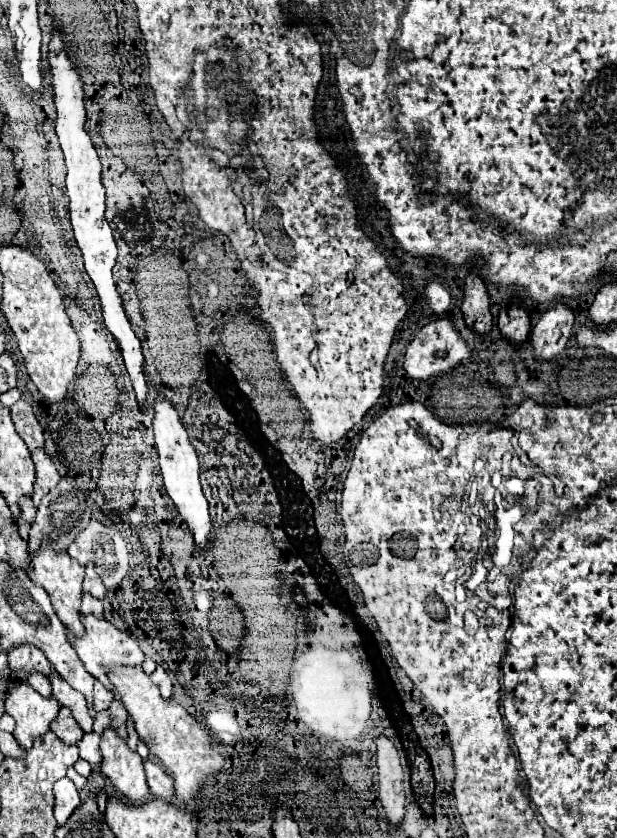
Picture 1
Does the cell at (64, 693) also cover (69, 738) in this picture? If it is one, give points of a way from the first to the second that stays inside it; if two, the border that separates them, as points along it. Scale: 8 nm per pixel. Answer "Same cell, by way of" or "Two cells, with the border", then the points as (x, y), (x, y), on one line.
Two cells, with the border (61, 706), (68, 707), (72, 711), (74, 718), (80, 723), (80, 726), (84, 729), (85, 733)

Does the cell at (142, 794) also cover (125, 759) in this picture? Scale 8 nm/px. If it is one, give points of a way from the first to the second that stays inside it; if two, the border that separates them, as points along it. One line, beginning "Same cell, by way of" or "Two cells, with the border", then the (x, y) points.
Same cell, by way of (125, 771)

